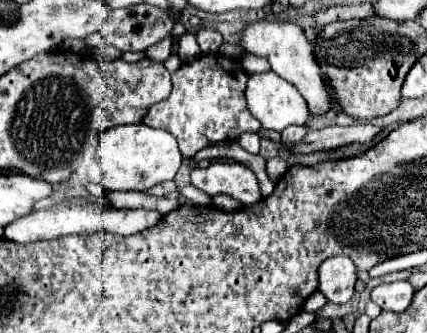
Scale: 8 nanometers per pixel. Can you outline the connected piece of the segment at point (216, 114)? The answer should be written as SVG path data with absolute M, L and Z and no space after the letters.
M200 56L192 62L184 62L172 74L170 96L148 110L144 124L168 130L172 136L176 136L180 152L186 158L192 158L206 146L234 142L242 132L258 132L260 128L258 120L246 108L246 82L248 74L242 72L242 64L226 56Z

